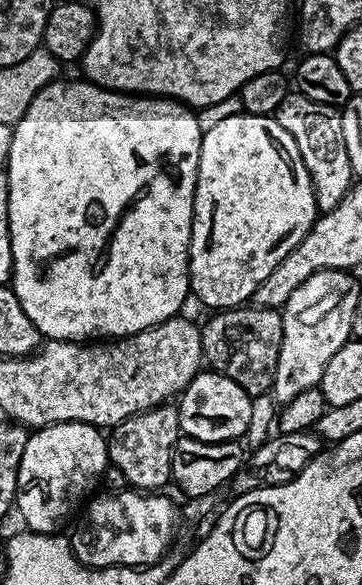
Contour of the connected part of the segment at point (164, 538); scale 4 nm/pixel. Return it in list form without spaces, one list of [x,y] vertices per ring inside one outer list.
[[[125,487],[115,491],[104,491],[101,494],[101,497],[94,498],[88,506],[87,504],[83,506],[84,514],[82,509],[76,530],[70,533],[72,553],[80,560],[80,564],[90,569],[157,564],[172,541],[172,532],[176,529],[176,517],[178,521],[178,505],[175,505],[170,498],[163,497],[165,494],[160,491],[141,491]]]

